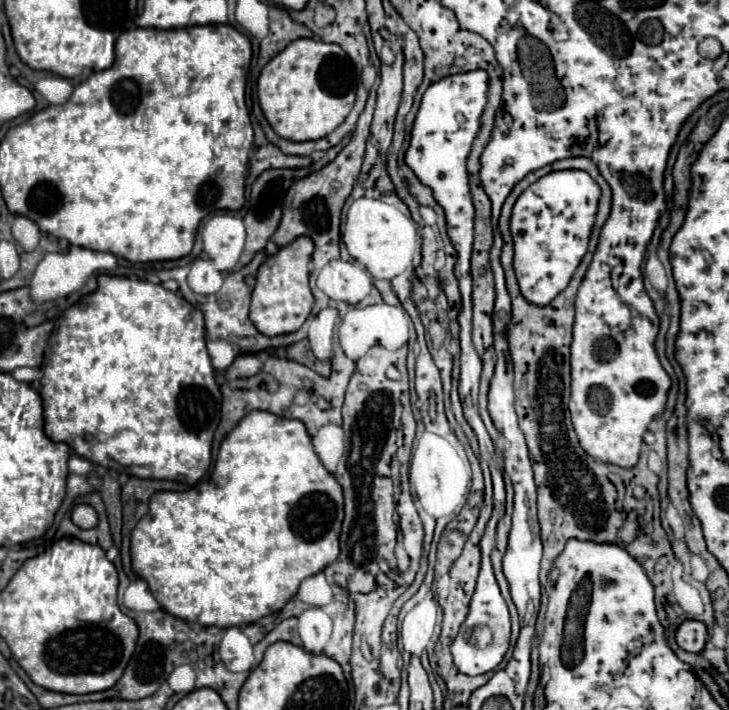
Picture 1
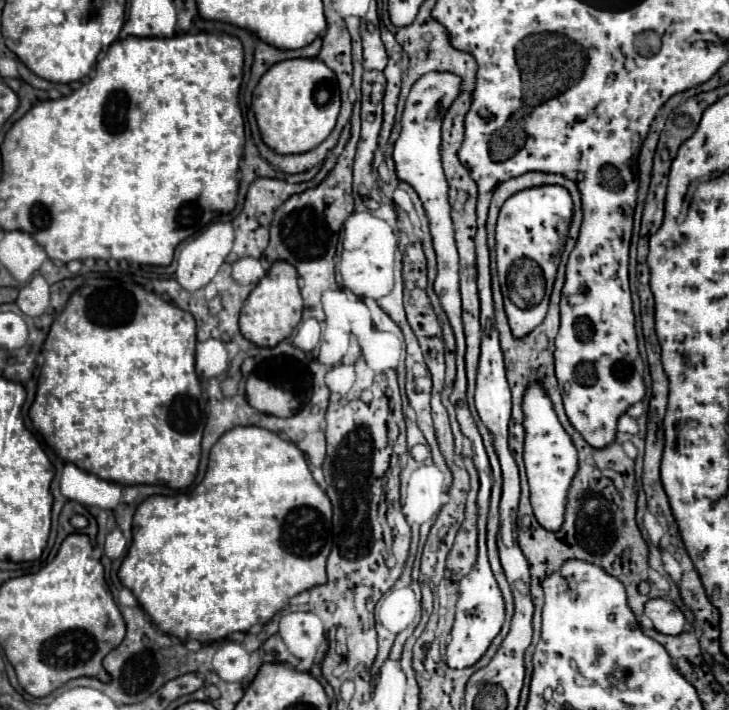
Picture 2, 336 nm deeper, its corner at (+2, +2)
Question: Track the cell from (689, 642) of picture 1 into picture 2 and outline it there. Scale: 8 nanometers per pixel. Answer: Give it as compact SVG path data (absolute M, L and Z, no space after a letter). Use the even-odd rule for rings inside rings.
M653 598L645 604L645 614L653 620L653 626L661 634L679 636L685 628L683 612L669 598Z

